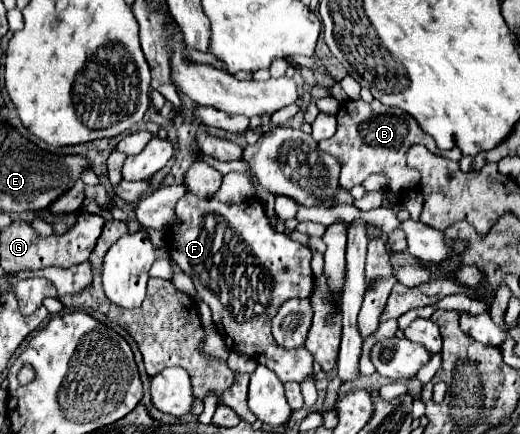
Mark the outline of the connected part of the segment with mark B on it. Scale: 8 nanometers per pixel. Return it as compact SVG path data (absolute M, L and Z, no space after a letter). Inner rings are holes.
M363 99L357 101L345 101L339 109L339 125L337 133L331 139L319 141L319 149L339 157L343 161L343 173L341 173L341 185L343 189L351 189L355 185L361 185L371 173L381 173L387 177L387 189L395 197L403 197L409 189L419 189L419 177L417 173L407 165L407 149L413 145L425 145L431 153L447 157L447 159L461 159L461 151L457 147L443 151L423 133L417 125L417 121L403 113L401 109L387 107L379 101L365 103Z

